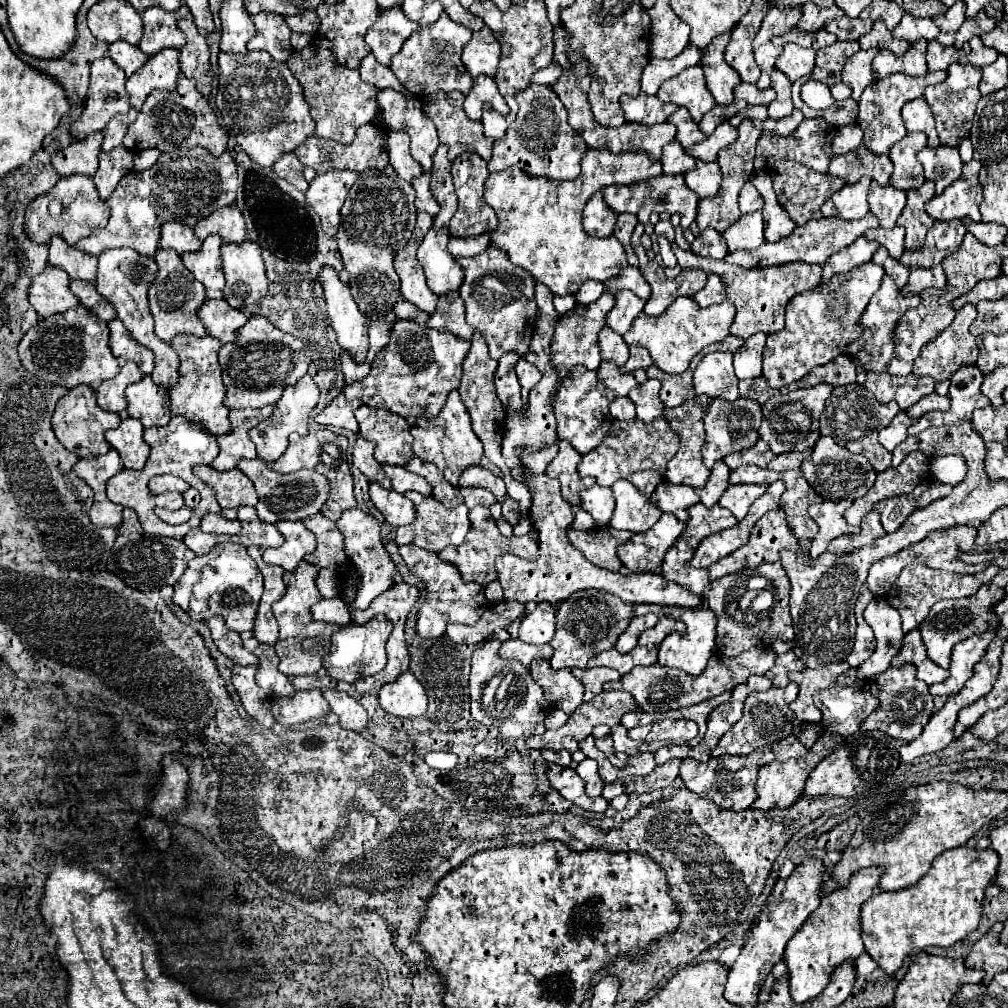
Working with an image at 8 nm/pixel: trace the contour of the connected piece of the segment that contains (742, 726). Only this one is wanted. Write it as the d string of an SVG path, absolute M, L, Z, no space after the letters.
M789 682L785 688L769 688L767 692L753 692L745 698L745 706L743 706L743 716L741 720L719 740L717 748L711 752L713 756L721 756L721 754L749 754L757 748L769 746L773 742L779 742L783 738L787 738L793 730L793 712L789 708L789 704L797 698L799 686L795 682Z

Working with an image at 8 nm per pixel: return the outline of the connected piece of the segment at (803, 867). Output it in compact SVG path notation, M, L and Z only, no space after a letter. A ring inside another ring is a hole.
M807 858L785 880L785 888L781 890L781 894L775 896L769 908L759 914L759 920L751 928L751 936L743 944L741 954L737 956L735 964L729 970L729 978L725 984L725 998L731 1004L737 1004L737 1006L757 1004L757 994L761 990L761 984L765 982L771 968L783 958L787 940L803 926L809 914L819 906L821 884L823 884L823 862L819 858Z

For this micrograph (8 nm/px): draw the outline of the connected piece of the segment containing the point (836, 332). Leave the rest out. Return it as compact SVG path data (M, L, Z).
M867 262L845 274L835 274L829 282L821 282L809 292L797 294L787 304L785 328L767 336L767 346L763 350L763 376L769 386L789 386L813 368L845 354L845 346L861 338L861 314L871 296L879 290L883 276L885 272L879 264Z

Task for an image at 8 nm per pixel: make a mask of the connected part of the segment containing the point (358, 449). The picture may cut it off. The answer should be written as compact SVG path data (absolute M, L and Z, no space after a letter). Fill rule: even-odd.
M361 436L355 442L355 450L353 450L353 466L357 466L369 482L377 482L383 488L391 490L391 480L385 476L381 464L373 458L373 442L363 440Z

